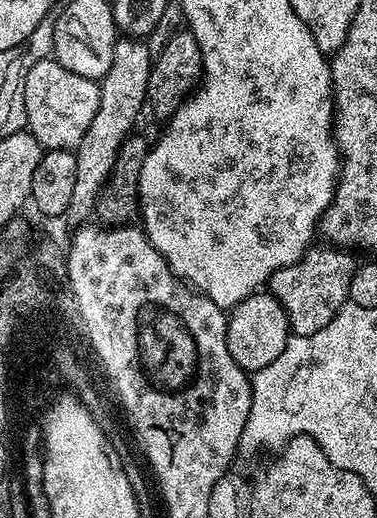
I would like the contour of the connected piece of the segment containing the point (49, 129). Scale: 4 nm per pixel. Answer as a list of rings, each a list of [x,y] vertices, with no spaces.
[[[53,57],[42,58],[32,64],[32,72],[28,72],[28,84],[24,84],[24,122],[30,134],[46,150],[74,150],[88,132],[88,124],[92,124],[92,116],[96,116],[98,107],[99,83],[92,78],[76,76],[76,72],[68,72]]]

